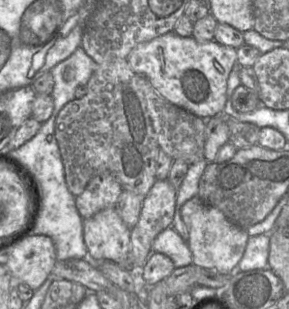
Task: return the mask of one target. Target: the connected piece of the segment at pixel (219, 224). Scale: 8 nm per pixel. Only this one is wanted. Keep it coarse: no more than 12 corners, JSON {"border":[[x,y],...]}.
{"border":[[198,196],[181,215],[193,264],[233,274],[250,237]]}

